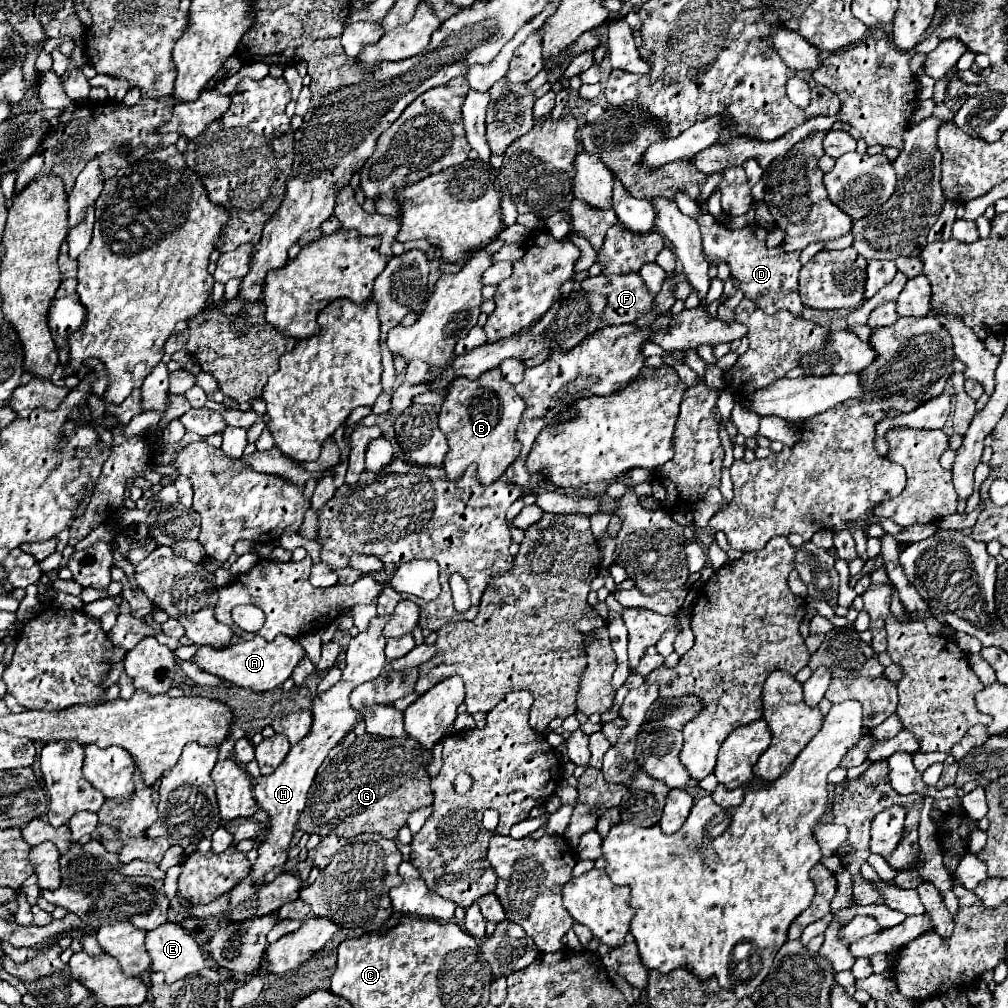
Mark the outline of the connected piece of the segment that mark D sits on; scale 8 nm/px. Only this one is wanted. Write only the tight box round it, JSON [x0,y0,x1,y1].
[676,194,804,316]

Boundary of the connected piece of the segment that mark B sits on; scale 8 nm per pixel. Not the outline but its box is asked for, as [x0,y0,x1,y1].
[440,368,524,486]

